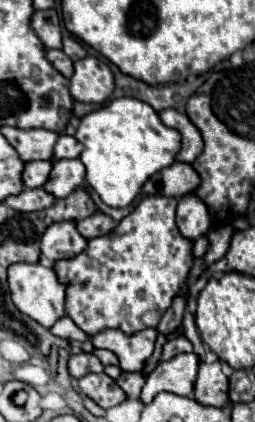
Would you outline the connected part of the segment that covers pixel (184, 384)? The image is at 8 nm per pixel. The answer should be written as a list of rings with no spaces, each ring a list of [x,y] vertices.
[[[193,352],[177,354],[173,360],[159,362],[157,368],[145,380],[145,388],[141,390],[141,400],[149,404],[159,392],[191,396],[197,368],[199,368],[199,358]]]

